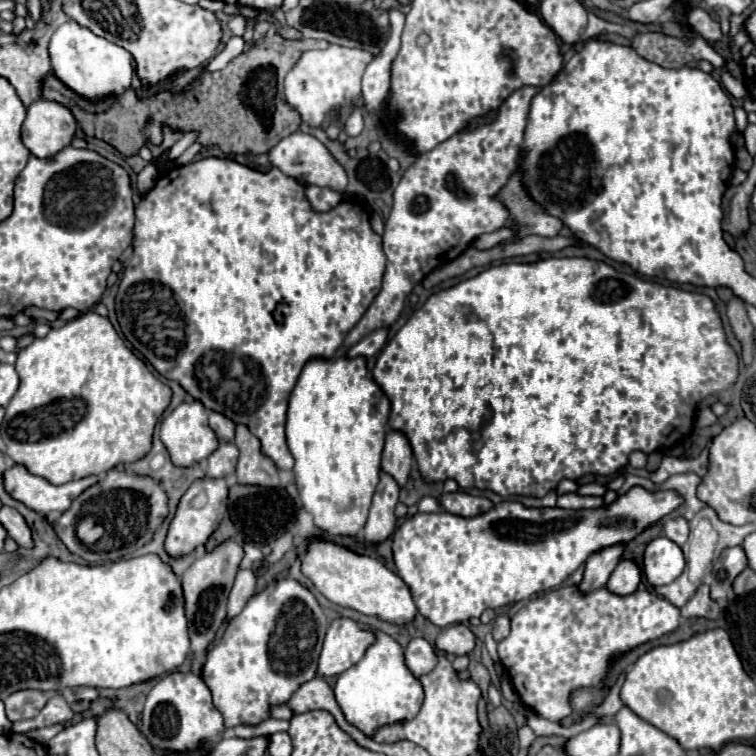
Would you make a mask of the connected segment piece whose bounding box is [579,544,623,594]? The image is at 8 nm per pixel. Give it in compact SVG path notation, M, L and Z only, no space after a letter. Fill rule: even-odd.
M623 544L605 548L605 550L589 556L589 560L585 564L583 580L579 584L579 592L587 594L587 592L593 592L597 588L603 588L607 584L609 574L613 572L613 568L619 564L621 554L623 554Z

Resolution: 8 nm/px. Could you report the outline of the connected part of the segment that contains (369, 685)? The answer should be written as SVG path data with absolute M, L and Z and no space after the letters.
M375 630L375 644L369 646L365 658L345 670L335 684L335 700L345 714L345 720L373 738L387 724L409 722L423 706L423 686L405 662L405 648L381 630Z

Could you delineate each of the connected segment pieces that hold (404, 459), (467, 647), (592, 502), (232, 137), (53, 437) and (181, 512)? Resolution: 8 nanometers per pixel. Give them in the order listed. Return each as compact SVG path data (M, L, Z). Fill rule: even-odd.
M389 432L383 448L383 462L381 462L383 472L393 476L399 486L405 486L411 474L411 464L413 464L413 452L407 438L401 432Z
M453 624L453 626L441 630L441 634L435 640L435 646L439 650L455 654L455 656L469 654L475 648L475 634L465 624Z
M575 492L569 494L561 494L557 498L557 506L559 508L567 508L567 510L583 510L583 508L597 508L603 504L603 496L581 496Z
M273 36L269 40L259 40L253 48L249 48L247 52L243 52L241 56L237 56L235 60L229 62L227 68L219 70L219 72L213 72L213 74L205 74L201 78L201 82L195 84L195 88L189 92L189 94L169 94L165 90L157 92L155 96L149 96L149 98L139 98L131 88L119 96L119 98L109 98L105 102L87 102L85 98L79 98L77 94L73 94L67 86L63 86L53 74L45 80L43 84L43 98L47 100L55 100L63 106L67 106L77 124L81 126L83 132L99 138L99 140L105 140L109 142L111 146L115 146L123 156L133 156L139 152L139 148L145 144L145 142L151 142L151 144L159 144L161 142L161 124L169 124L173 128L181 128L181 130L197 130L199 132L199 142L203 146L211 146L211 144L217 144L225 154L243 154L243 152L255 152L255 154L265 154L269 152L281 138L293 134L299 130L299 124L301 124L301 116L297 110L293 110L289 106L289 102L285 100L285 94L283 94L283 80L287 76L287 72L299 62L301 54L307 52L307 50L319 50L319 48L327 48L329 42L325 40L283 40L281 36ZM153 118L151 126L149 128L143 128L145 126L145 120Z
M83 312L81 316L77 316L75 320L67 322L65 326L61 328L51 328L51 332L45 336L45 338L37 338L33 344L29 344L27 348L23 348L19 354L17 354L17 362L15 362L15 368L19 372L19 378L21 378L21 384L19 384L19 390L15 392L15 396L11 398L7 410L5 410L5 420L3 420L3 426L1 426L1 438L7 446L7 456L17 462L17 464L23 464L27 466L27 470L31 474L37 474L37 476L43 476L47 478L51 484L65 484L65 482L71 482L71 480L79 480L79 478L85 478L85 476L97 476L97 474L103 474L103 472L109 472L111 468L115 468L117 464L127 464L127 462L137 462L141 458L147 456L147 452L151 450L151 440L153 440L153 430L155 430L155 424L159 422L161 414L167 410L169 402L171 402L171 390L169 386L165 386L163 382L159 382L153 372L149 370L149 366L137 358L127 346L125 342L119 338L119 334L115 332L113 324L95 314L95 312Z
M197 480L191 484L191 488L183 494L177 506L177 514L169 524L167 536L165 536L165 550L173 558L187 556L193 552L197 546L205 546L213 530L221 524L221 520L227 514L227 480Z

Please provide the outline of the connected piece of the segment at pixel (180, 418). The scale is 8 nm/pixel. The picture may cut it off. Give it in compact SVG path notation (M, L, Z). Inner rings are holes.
M187 400L183 404L179 404L163 422L161 422L161 440L171 456L171 462L177 468L189 468L193 464L203 462L205 458L209 458L209 454L213 454L213 450L217 450L219 440L215 436L215 432L209 428L209 414L207 410L201 406L201 402L195 400Z

